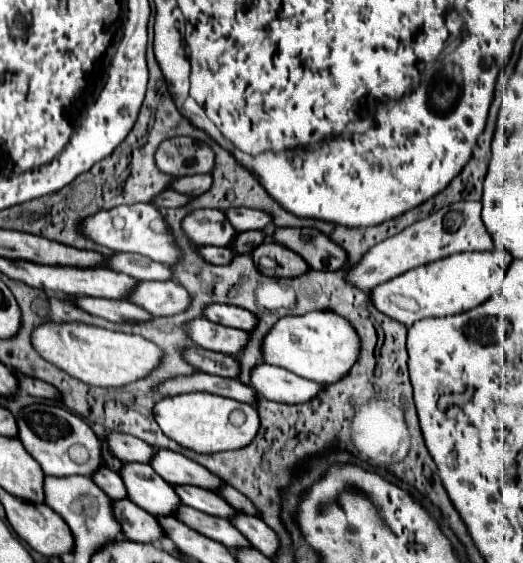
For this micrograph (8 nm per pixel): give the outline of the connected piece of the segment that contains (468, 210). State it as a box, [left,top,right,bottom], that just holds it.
[346,202,494,292]

